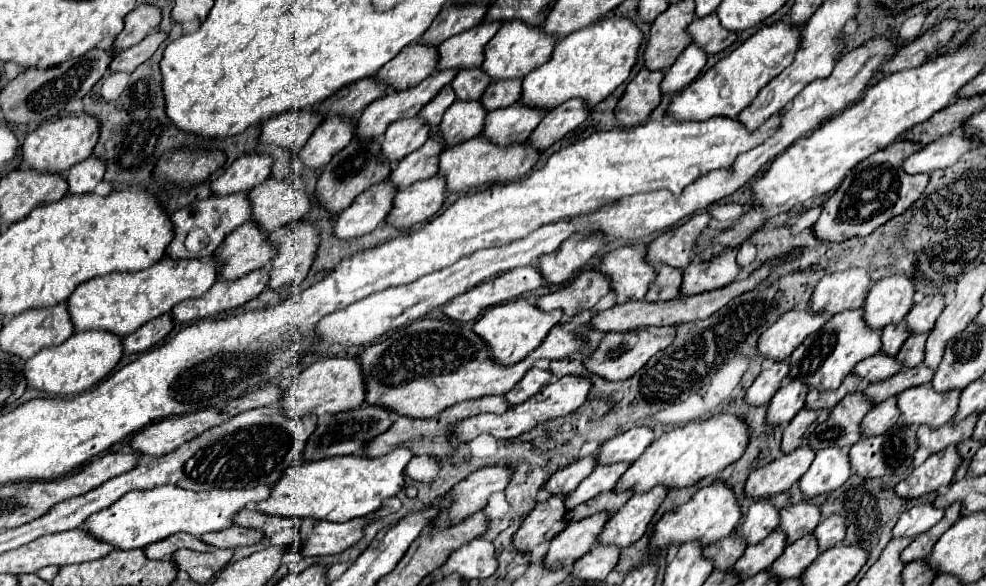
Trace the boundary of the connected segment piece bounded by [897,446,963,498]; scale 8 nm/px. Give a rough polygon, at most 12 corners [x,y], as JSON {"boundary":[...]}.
{"boundary":[[957,446],[931,454],[897,494],[919,498],[947,486],[961,464]]}

